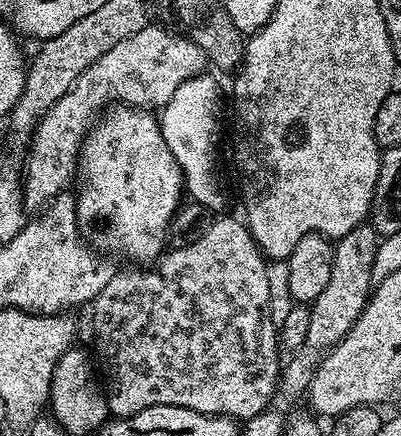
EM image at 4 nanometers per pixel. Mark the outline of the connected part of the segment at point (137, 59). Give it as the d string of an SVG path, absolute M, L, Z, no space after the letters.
M150 23L143 27L143 31L127 35L127 39L115 43L107 55L99 55L99 59L79 75L67 95L44 113L27 141L29 154L25 157L25 165L23 163L26 210L42 210L54 197L70 188L69 180L72 177L74 180L78 172L82 148L102 110L114 103L121 107L160 110L171 95L175 95L179 83L206 72L203 51L184 32L176 32Z

